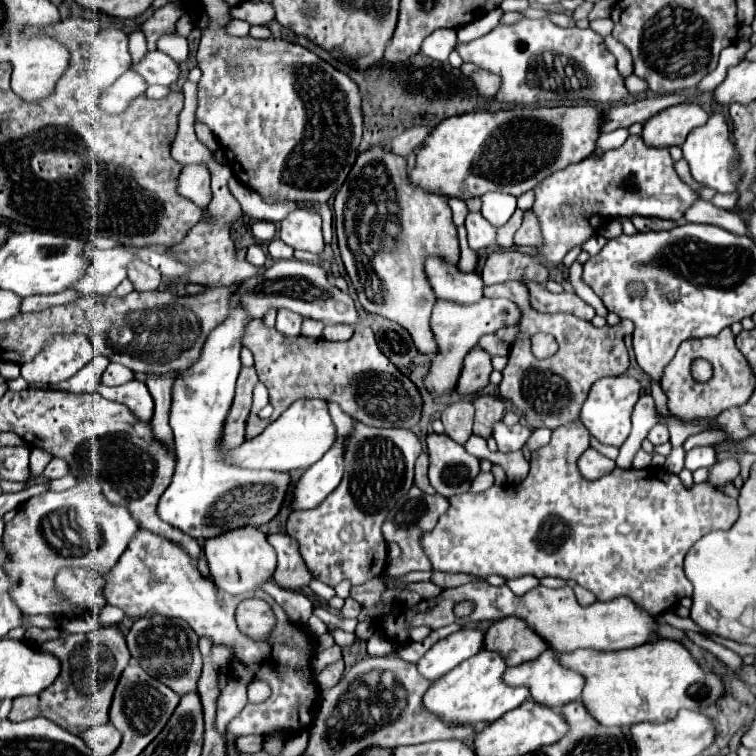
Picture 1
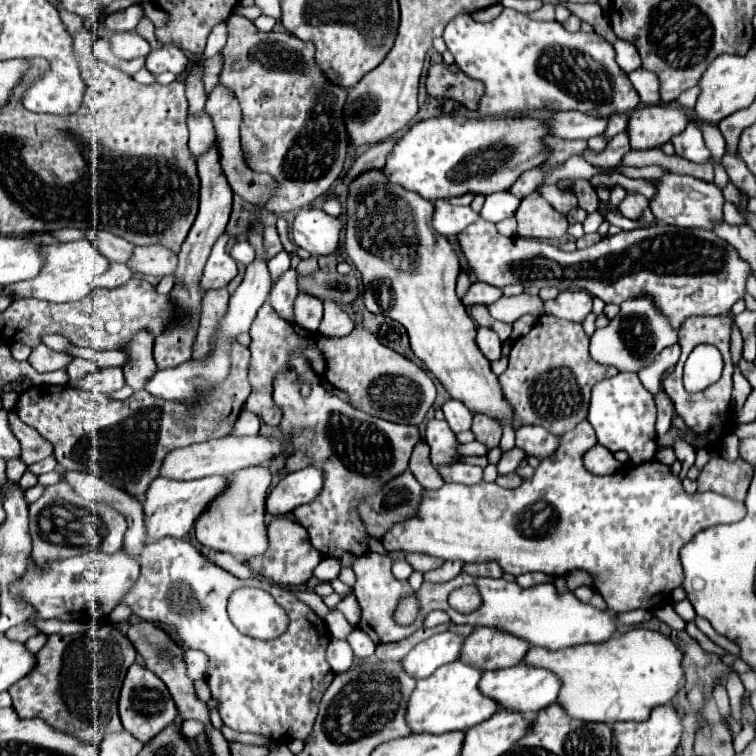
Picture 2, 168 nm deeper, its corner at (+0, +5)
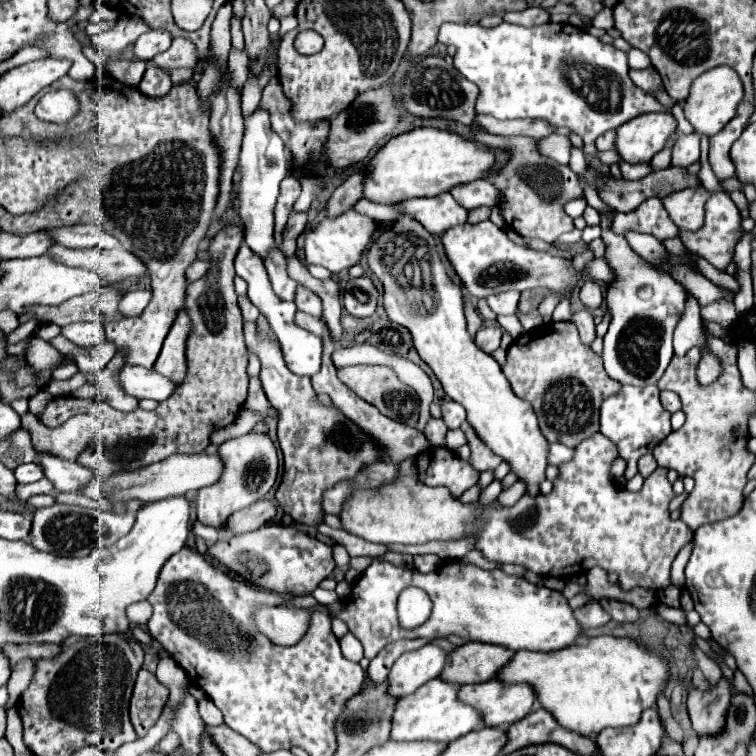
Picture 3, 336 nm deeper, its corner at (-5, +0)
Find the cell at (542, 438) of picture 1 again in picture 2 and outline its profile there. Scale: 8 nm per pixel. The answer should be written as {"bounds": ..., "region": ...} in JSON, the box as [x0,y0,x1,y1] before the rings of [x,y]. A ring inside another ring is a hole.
{"bounds":[497,447,527,473],"region":[[[513,447],[513,449],[505,451],[503,457],[501,457],[501,461],[499,461],[499,465],[497,465],[499,473],[511,473],[511,471],[515,471],[525,457],[527,457],[525,451],[519,449],[519,447]]]}

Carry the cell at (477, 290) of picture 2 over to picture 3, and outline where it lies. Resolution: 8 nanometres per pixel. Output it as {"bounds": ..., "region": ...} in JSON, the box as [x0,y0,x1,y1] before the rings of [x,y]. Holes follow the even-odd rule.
{"bounds":[488,290,520,314],"region":[[[514,290],[488,296],[488,304],[496,314],[516,314],[518,300],[520,300],[520,292],[514,292]]]}

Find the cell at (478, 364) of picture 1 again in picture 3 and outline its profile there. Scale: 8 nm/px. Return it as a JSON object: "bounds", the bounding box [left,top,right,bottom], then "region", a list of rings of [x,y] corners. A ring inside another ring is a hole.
{"bounds":[476,326,502,354],"region":[[[486,326],[486,328],[478,330],[476,342],[478,342],[480,350],[490,354],[500,346],[500,338],[502,338],[502,328],[500,326]]]}

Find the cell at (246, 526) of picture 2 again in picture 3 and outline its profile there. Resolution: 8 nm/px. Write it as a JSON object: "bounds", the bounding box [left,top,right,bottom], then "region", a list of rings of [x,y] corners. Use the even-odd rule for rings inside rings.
{"bounds":[194,430,278,530],"region":[[[252,430],[244,436],[230,438],[218,446],[218,456],[224,462],[224,470],[218,482],[200,488],[194,496],[198,520],[216,530],[220,530],[224,526],[224,520],[238,508],[246,508],[256,500],[262,500],[272,490],[278,476],[278,450],[266,432]]]}

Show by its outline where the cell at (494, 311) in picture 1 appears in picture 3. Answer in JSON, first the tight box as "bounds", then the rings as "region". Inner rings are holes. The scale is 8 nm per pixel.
{"bounds":[498,316,522,338],"region":[[[498,316],[498,324],[512,334],[512,338],[518,338],[522,336],[522,324],[518,322],[516,316]]]}

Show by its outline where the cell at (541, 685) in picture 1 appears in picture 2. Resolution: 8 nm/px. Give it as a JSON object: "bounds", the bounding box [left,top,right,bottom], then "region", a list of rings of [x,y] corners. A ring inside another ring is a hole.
{"bounds":[481,663,561,715],"region":[[[519,663],[509,669],[485,671],[483,679],[481,679],[481,691],[485,695],[491,695],[493,699],[499,699],[499,703],[503,703],[503,709],[537,715],[539,711],[543,711],[545,707],[549,707],[551,703],[557,701],[559,691],[561,691],[561,679],[547,669]]]}

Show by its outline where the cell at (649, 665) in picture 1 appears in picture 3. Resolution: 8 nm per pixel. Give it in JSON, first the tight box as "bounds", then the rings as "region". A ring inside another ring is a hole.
{"bounds":[496,636,668,736],"region":[[[596,636],[586,644],[572,644],[554,652],[528,652],[520,650],[512,656],[512,662],[500,668],[496,674],[504,684],[532,684],[532,690],[544,710],[548,710],[556,722],[582,736],[598,734],[602,728],[624,728],[640,720],[644,708],[656,704],[658,692],[664,690],[668,680],[668,668],[660,656],[648,656],[640,652],[634,640]]]}

